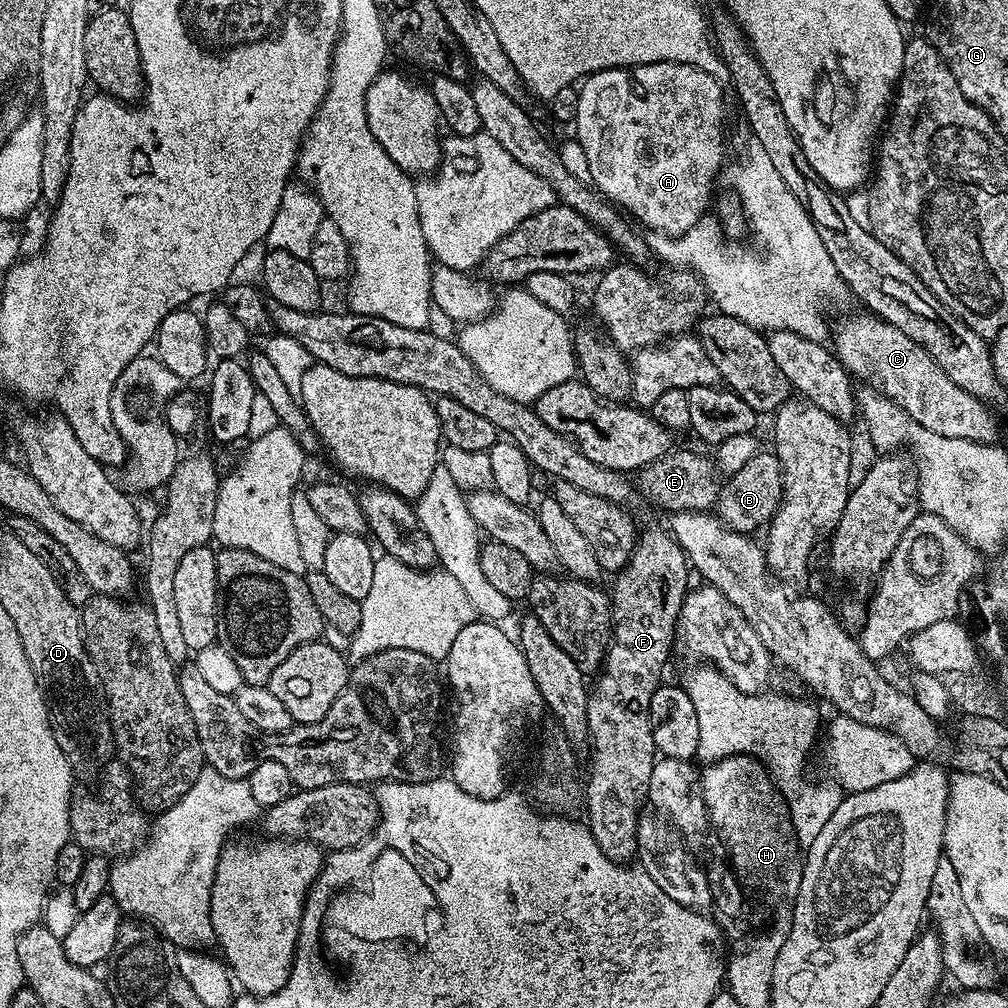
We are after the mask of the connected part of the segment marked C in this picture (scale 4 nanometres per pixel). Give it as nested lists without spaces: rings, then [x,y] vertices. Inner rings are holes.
[[[862,312],[860,316],[852,316],[842,321],[833,329],[832,345],[834,354],[841,366],[849,375],[862,378],[864,382],[872,383],[883,395],[895,402],[908,416],[920,426],[939,434],[944,438],[966,438],[967,441],[978,441],[979,444],[995,443],[998,438],[998,422],[993,412],[983,401],[967,394],[966,390],[956,387],[947,377],[946,372],[932,358],[924,347],[918,346],[912,338],[903,334],[902,330],[890,326],[880,317]]]

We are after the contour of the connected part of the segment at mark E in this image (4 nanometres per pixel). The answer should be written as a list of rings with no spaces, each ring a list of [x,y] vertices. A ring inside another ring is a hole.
[[[673,450],[671,452],[667,452],[662,458],[658,458],[654,462],[650,462],[647,464],[645,468],[639,469],[638,477],[640,476],[640,488],[638,484],[638,492],[645,496],[646,499],[649,500],[652,504],[657,504],[660,508],[669,508],[669,513],[675,514],[677,512],[690,512],[693,510],[712,510],[716,507],[717,500],[720,499],[720,492],[722,489],[722,476],[718,471],[717,465],[713,463],[711,459],[709,461],[706,457],[703,456],[700,452],[679,452],[679,450]]]

